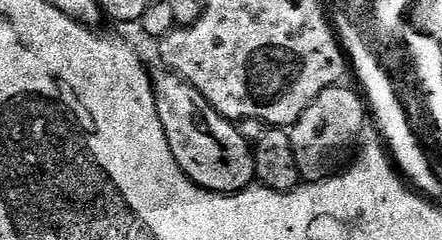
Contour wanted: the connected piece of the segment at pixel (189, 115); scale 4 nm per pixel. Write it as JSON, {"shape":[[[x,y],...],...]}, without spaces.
{"shape":[[[160,71],[154,77],[156,110],[158,119],[166,131],[166,139],[170,143],[170,151],[180,164],[180,170],[195,184],[213,193],[234,193],[247,189],[254,181],[254,161],[250,156],[249,142],[240,137],[237,126],[223,117],[211,103],[197,91],[189,81],[184,81],[171,71]]]}

